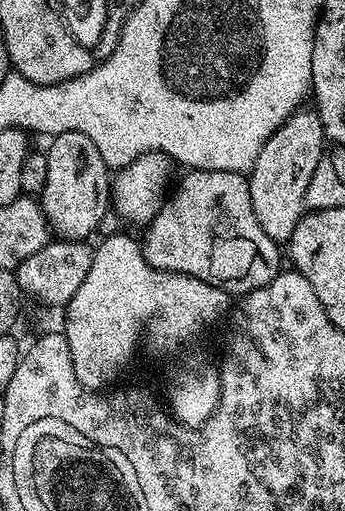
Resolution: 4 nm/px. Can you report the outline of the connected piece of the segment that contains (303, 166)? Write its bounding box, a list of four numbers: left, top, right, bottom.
[247,108,325,243]

